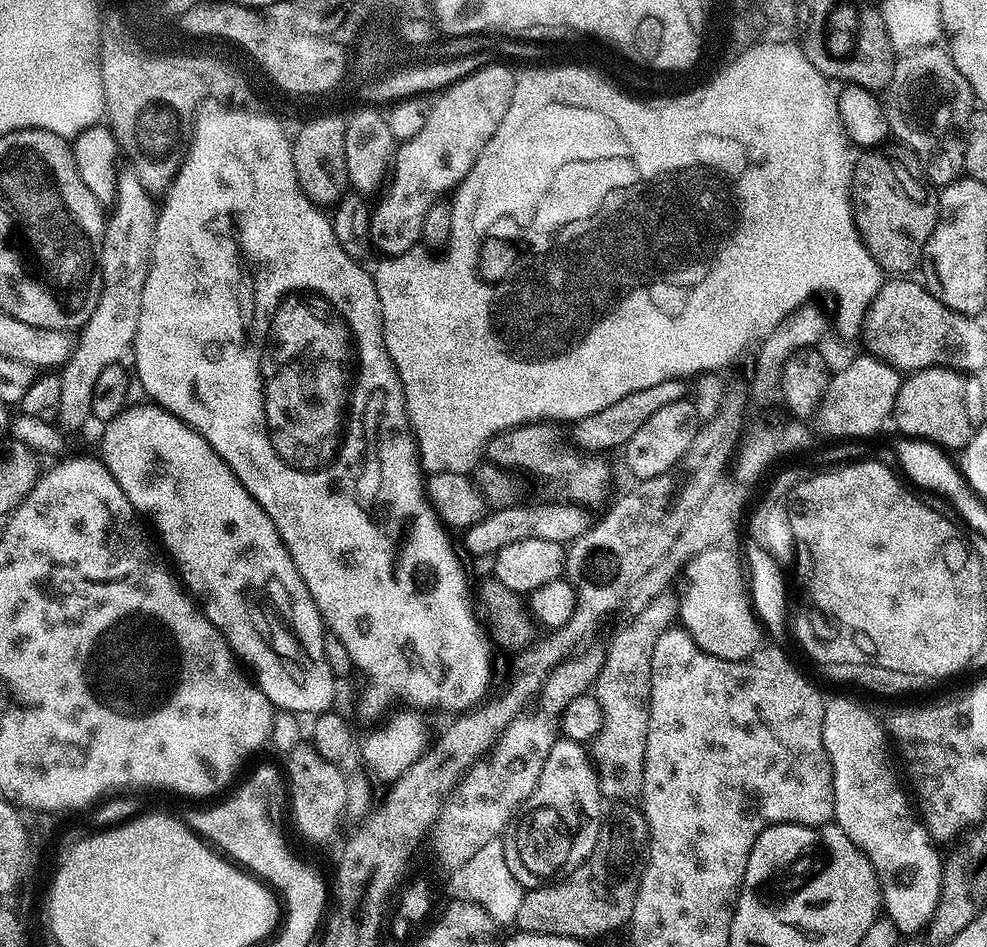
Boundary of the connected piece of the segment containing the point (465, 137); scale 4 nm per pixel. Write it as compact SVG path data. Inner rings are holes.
M491 62L443 89L435 97L437 100L431 101L426 126L422 126L422 130L418 130L414 138L403 141L397 147L396 158L390 169L390 185L386 190L388 194L383 198L382 204L377 208L375 205L372 223L368 225L371 247L373 244L378 251L384 252L380 254L388 258L403 256L411 253L412 244L421 243L422 222L428 211L435 204L441 203L453 190L459 188L466 174L470 174L474 162L482 154L486 142L494 138L494 130L502 126L502 118L506 118L506 110L510 107L510 98L514 98L517 77L517 73L511 72L504 64L507 63Z

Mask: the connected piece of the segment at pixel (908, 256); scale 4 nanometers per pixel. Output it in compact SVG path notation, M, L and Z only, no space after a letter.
M892 142L887 146L877 146L865 151L861 156L864 157L860 161L855 161L850 181L852 217L858 234L866 246L866 250L870 250L870 258L874 258L874 262L878 262L881 272L885 274L915 273L912 271L915 268L917 271L921 267L926 242L936 225L937 193L926 183L924 169L920 167L919 160L899 142Z

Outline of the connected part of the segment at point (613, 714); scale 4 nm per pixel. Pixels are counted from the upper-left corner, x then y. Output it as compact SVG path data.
M669 590L658 594L658 598L654 598L654 602L650 602L650 606L646 606L646 610L642 610L642 614L631 617L627 622L628 625L613 638L609 644L606 644L604 648L604 665L602 670L598 674L594 685L594 695L596 701L602 706L602 712L604 714L604 722L602 730L598 733L595 740L590 744L590 755L592 757L592 763L596 766L596 774L600 777L600 795L601 797L608 798L608 796L620 796L616 798L628 798L631 792L639 793L641 791L644 782L644 755L646 754L646 734L648 733L648 727L650 726L650 662L654 658L654 646L658 646L658 638L662 638L662 634L666 629L673 627L677 623L678 613L680 611L680 601L677 593Z

